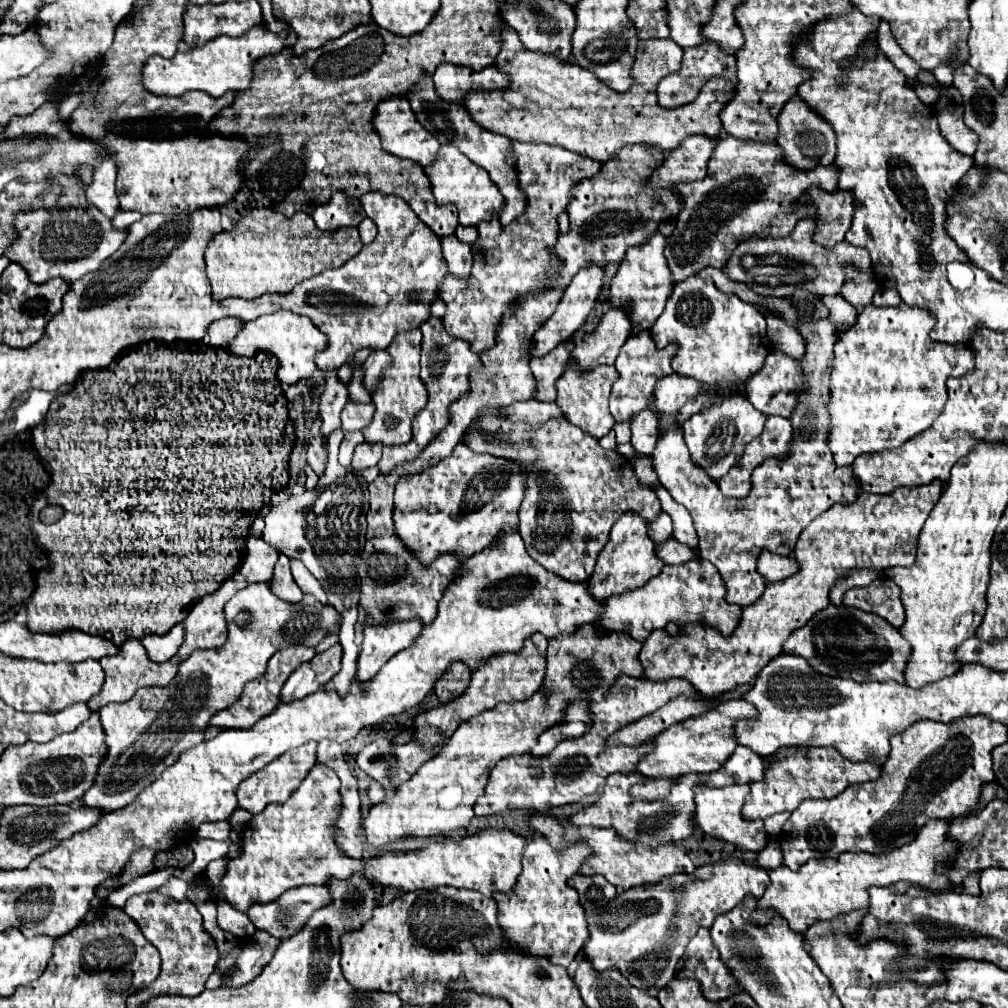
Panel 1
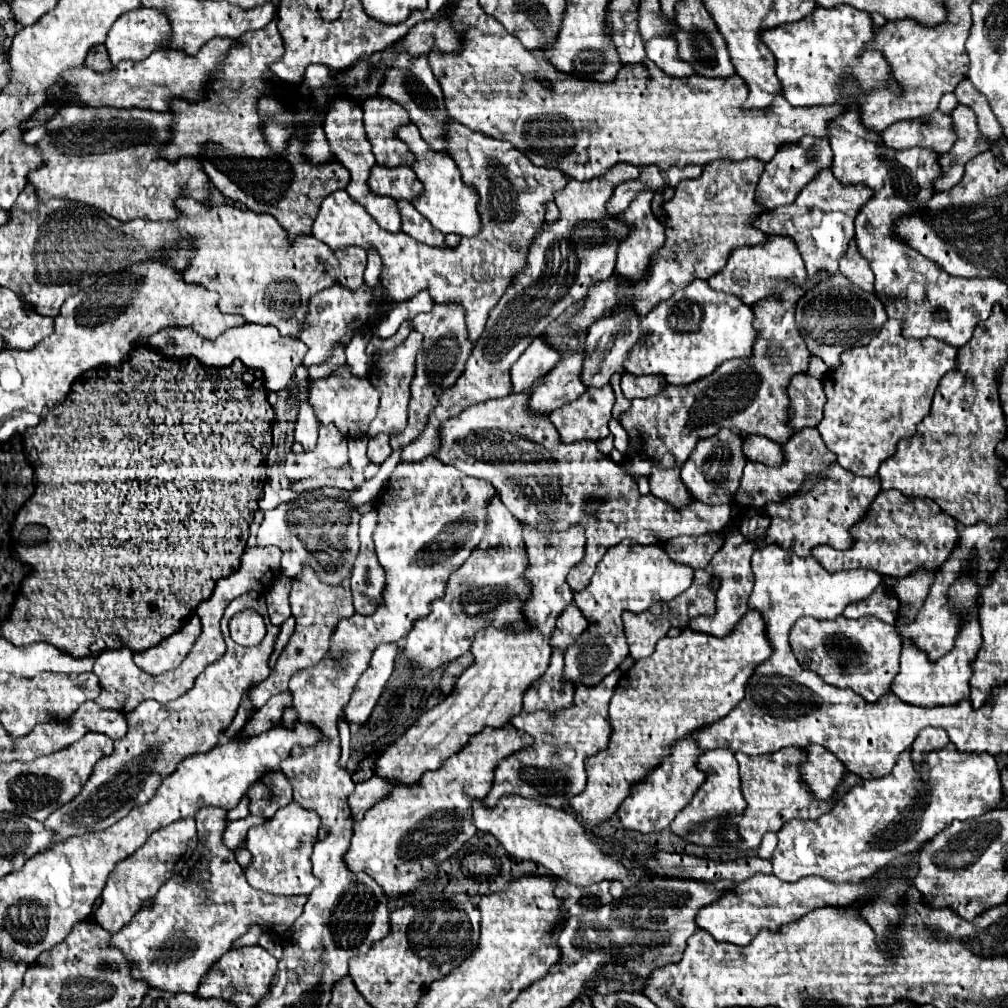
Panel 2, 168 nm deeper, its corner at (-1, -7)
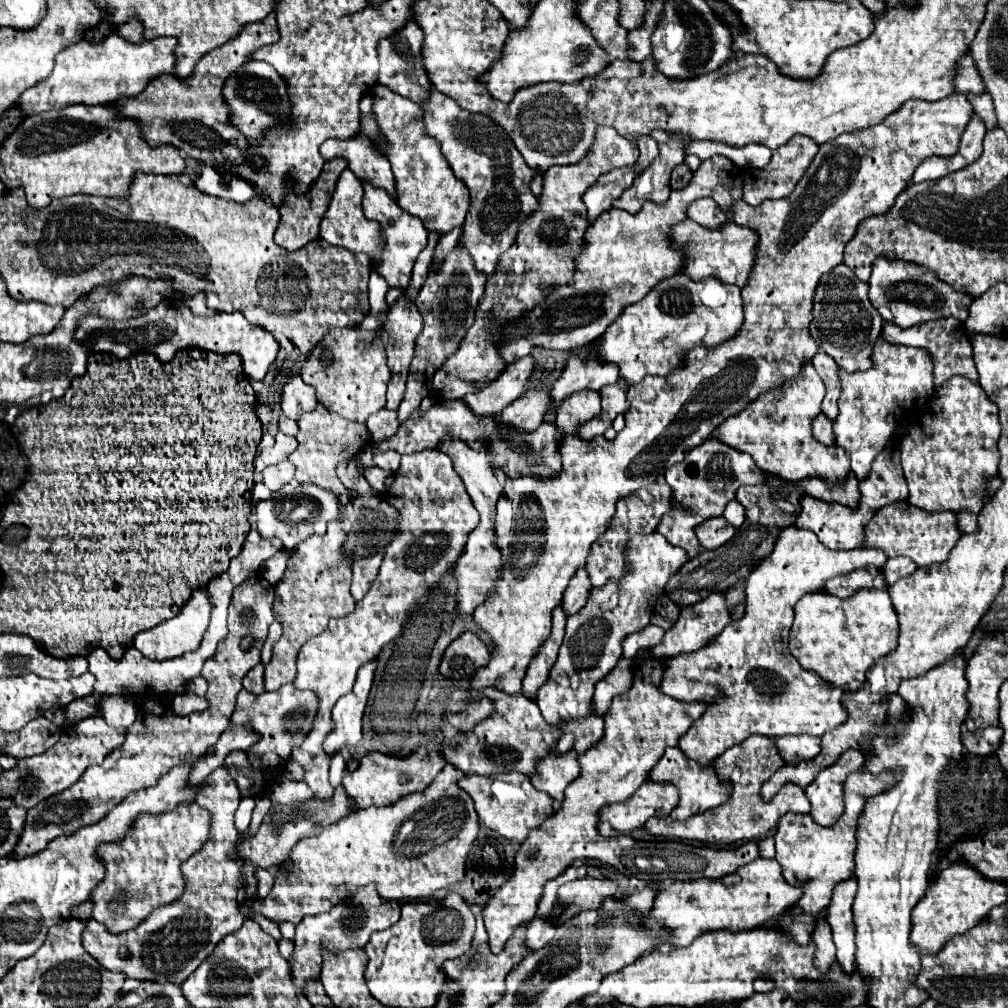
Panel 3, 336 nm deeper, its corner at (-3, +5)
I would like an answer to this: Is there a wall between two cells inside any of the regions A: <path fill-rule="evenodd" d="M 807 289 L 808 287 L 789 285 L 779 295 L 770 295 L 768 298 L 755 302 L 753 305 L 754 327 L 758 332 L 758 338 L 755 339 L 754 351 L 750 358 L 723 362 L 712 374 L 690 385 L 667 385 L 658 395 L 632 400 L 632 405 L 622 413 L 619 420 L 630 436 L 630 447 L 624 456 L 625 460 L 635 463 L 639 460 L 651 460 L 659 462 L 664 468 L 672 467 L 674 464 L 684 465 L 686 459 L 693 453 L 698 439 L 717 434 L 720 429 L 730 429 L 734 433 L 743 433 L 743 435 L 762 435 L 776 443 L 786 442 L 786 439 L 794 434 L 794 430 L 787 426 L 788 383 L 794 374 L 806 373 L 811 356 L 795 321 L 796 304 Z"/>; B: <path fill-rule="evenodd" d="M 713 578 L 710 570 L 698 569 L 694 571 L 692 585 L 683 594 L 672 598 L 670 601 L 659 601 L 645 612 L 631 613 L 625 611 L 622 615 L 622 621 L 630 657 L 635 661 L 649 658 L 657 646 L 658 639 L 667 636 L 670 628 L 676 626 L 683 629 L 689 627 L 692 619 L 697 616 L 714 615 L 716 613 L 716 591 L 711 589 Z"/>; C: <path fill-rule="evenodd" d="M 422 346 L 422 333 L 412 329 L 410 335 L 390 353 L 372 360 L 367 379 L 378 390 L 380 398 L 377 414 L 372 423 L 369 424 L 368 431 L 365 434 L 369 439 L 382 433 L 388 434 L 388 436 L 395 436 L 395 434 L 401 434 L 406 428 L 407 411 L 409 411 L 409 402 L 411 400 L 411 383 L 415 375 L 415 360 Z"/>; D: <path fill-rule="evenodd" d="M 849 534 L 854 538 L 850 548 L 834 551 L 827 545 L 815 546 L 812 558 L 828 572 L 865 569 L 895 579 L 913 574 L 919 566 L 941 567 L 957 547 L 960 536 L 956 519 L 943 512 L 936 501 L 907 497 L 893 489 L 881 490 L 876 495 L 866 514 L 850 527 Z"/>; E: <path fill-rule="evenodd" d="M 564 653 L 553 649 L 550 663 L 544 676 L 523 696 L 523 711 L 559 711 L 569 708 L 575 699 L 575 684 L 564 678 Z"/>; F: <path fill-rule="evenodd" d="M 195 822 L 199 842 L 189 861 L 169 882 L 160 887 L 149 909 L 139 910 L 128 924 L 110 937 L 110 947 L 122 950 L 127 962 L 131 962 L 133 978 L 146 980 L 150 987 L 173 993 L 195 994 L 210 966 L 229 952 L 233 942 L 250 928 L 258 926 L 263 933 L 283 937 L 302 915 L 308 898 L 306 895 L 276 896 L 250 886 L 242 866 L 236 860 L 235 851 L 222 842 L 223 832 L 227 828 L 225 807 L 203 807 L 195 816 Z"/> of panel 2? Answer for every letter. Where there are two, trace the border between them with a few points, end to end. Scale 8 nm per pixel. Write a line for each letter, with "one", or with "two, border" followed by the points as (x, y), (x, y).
A: one
B: one
C: one
D: one
E: one
F: one

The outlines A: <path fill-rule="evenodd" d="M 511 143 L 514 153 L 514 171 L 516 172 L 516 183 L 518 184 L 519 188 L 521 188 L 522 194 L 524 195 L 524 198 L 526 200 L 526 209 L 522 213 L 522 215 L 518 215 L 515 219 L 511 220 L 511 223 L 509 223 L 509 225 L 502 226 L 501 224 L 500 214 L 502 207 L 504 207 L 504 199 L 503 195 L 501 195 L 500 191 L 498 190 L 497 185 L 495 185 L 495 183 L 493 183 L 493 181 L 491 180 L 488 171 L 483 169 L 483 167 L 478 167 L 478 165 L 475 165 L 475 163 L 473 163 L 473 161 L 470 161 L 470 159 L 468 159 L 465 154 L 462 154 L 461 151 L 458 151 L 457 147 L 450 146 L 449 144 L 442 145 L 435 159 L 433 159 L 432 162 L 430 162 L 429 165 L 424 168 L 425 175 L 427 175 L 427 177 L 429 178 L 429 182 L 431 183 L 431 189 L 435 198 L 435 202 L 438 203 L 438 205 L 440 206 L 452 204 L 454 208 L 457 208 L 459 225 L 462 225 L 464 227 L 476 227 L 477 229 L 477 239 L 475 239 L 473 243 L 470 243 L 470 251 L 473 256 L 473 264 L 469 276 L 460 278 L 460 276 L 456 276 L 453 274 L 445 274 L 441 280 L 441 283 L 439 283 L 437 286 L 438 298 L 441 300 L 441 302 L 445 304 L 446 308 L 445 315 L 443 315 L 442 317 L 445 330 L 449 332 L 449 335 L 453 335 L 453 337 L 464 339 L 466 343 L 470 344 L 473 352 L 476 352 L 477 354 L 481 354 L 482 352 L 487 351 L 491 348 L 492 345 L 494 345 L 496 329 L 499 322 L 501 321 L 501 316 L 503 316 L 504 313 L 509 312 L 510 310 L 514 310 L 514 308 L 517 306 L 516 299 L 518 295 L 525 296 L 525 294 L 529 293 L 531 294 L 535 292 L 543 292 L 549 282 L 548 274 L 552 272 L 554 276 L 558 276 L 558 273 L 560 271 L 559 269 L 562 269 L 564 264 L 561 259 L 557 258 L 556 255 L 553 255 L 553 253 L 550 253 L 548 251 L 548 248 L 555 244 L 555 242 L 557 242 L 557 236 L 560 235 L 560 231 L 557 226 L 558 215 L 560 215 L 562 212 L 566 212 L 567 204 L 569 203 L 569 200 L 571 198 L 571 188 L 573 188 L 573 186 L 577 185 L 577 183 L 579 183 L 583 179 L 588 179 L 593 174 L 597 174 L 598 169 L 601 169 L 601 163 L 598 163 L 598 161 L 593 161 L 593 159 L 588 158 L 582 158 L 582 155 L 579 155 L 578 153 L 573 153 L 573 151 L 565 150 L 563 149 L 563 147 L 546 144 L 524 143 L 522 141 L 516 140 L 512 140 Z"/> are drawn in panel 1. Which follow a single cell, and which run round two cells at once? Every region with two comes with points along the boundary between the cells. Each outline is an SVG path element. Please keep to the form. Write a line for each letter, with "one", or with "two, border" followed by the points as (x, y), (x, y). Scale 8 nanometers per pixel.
A: two, border (499, 214), (494, 213), (487, 219), (481, 220), (475, 226)

